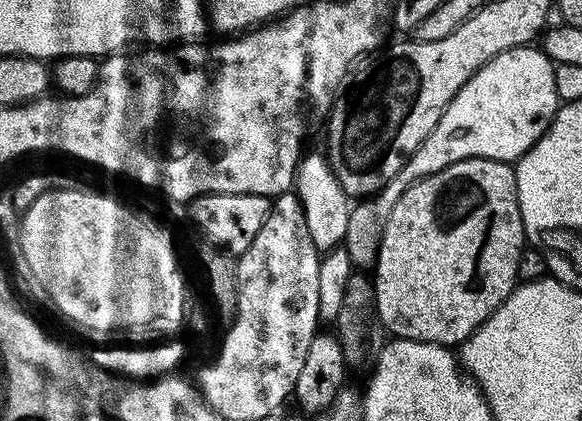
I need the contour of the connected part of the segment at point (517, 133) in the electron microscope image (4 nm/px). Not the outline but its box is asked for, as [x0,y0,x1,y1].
[342,46,561,270]

